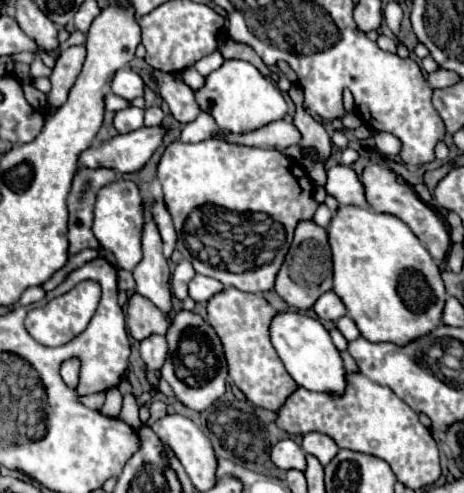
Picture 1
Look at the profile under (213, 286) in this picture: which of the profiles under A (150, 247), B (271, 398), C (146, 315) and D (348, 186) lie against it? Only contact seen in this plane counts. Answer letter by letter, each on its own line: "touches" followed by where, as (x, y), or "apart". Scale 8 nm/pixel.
A: apart
B: touches (215, 294)
C: apart
D: apart

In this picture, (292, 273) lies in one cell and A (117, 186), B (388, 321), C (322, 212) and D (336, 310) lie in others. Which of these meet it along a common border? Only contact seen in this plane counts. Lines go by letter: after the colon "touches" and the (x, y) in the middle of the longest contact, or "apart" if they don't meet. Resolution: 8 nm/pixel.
A: apart
B: touches (331, 258)
C: touches (318, 224)
D: touches (318, 298)

